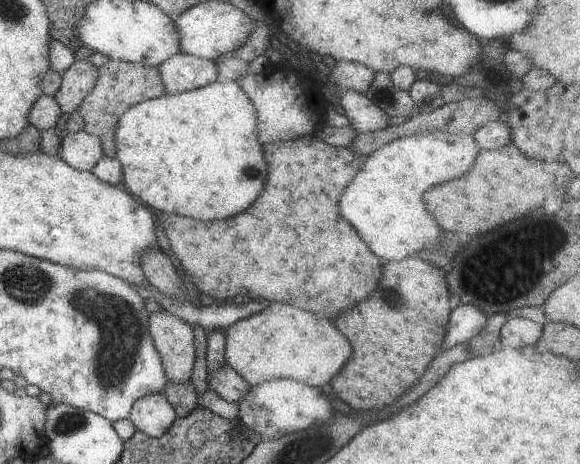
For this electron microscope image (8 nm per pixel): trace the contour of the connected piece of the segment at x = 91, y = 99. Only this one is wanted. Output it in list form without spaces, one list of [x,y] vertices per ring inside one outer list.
[[[109,59],[104,65],[98,67],[98,77],[93,88],[77,108],[84,122],[82,130],[96,136],[100,140],[103,154],[114,158],[117,155],[114,130],[121,114],[135,103],[165,95],[164,90],[157,67],[144,67],[137,63]]]

